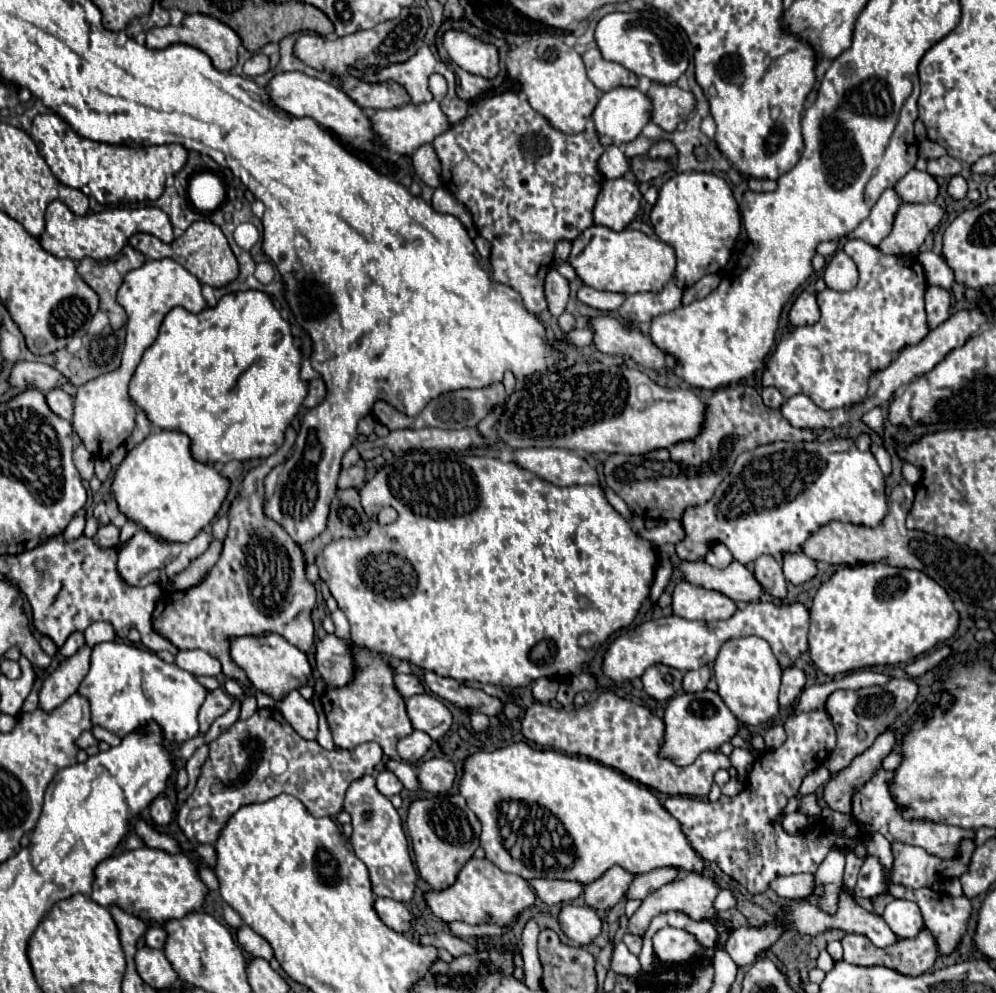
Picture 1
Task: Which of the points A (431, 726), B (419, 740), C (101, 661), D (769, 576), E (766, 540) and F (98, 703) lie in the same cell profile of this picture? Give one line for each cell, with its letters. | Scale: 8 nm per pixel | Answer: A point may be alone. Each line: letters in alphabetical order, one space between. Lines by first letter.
A
B
C F
D
E

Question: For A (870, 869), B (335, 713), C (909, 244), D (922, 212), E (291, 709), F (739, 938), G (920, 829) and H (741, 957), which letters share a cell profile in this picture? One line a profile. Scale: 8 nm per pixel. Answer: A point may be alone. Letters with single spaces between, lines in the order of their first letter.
A
B
C D
E
F H
G

